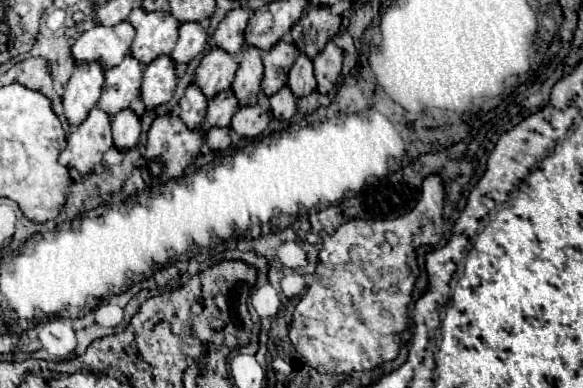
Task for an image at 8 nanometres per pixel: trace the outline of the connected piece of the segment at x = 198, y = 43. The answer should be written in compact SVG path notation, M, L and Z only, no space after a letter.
M198 22L180 24L180 36L174 46L174 52L170 58L174 64L188 64L194 56L198 56L204 50L206 44L206 30Z

